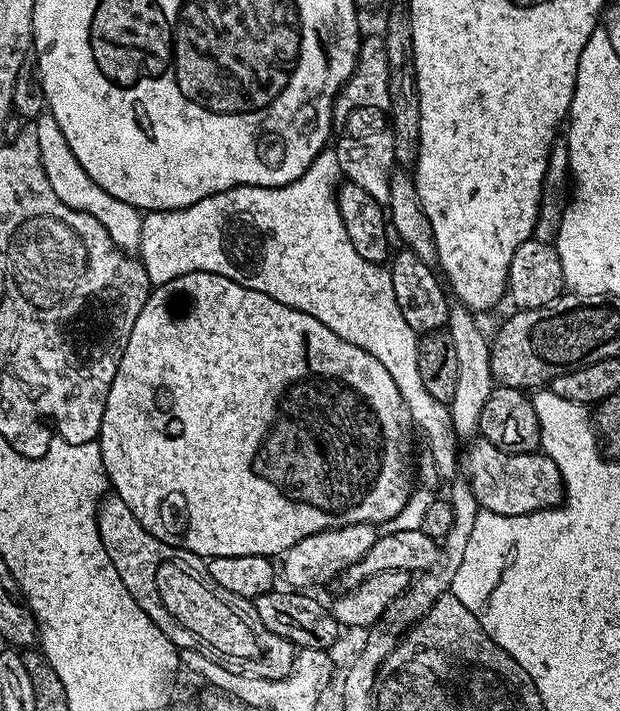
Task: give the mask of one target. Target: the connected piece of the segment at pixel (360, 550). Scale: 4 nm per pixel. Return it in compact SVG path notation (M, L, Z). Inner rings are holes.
M347 524L341 528L328 528L325 532L310 534L302 542L283 553L284 568L282 564L282 580L292 590L312 590L315 584L324 584L341 575L344 569L359 562L374 546L378 538L377 525Z

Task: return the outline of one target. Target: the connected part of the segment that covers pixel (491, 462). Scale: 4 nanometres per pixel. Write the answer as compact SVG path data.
M476 438L468 448L468 473L466 479L477 505L483 511L503 516L521 516L558 508L564 503L564 479L558 466L543 451L503 452L488 440Z

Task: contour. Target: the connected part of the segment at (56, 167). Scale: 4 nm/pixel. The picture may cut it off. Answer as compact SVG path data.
M44 112L35 121L38 126L40 161L46 170L46 178L50 182L50 187L54 189L54 194L58 194L58 198L62 198L62 202L66 202L66 206L90 214L90 218L98 218L98 222L102 222L102 226L106 226L106 232L120 248L139 249L142 222L144 221L141 209L114 198L114 194L106 194L106 190L102 190L102 186L98 186L98 182L94 182L94 178L90 178L90 174L86 174L86 170L82 170L82 162L78 162L78 158L74 158L74 150L70 150L65 135L62 134L58 122L54 121L51 113Z

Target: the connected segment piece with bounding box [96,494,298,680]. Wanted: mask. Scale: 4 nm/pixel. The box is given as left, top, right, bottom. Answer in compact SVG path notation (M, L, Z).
M115 494L105 495L100 501L96 525L102 546L106 546L106 554L110 554L110 562L114 562L122 586L130 584L130 576L136 580L136 556L150 560L146 566L154 566L154 562L160 564L160 576L154 578L154 590L160 604L174 618L174 626L188 630L194 640L206 644L220 656L214 658L214 662L218 662L222 670L246 674L246 678L267 680L281 680L290 675L296 665L296 645L286 638L278 638L278 634L270 634L270 630L262 626L262 618L258 618L253 601L230 594L230 590L218 586L218 582L210 578L205 557L195 556L187 548L175 548L147 532L142 522L134 518L130 506Z

